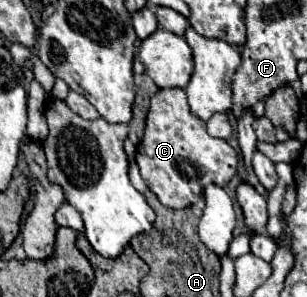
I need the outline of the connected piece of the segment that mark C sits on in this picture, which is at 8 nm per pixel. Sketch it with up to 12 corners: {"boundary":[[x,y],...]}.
{"boundary":[[182,89],[150,101],[136,163],[162,205],[236,175]]}

